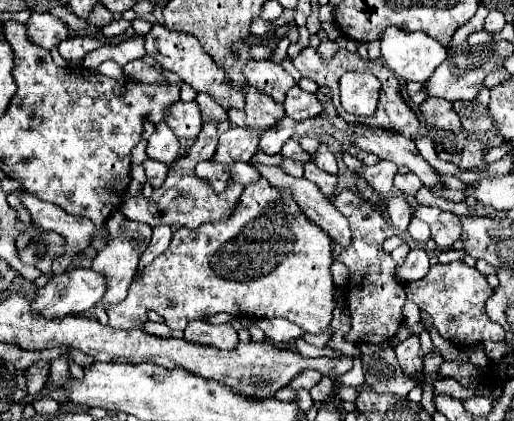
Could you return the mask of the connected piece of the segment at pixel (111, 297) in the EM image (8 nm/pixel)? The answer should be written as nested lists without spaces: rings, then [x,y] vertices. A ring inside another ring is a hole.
[[[120,210],[114,212],[108,218],[106,226],[108,226],[108,232],[110,232],[110,240],[108,240],[106,248],[96,254],[96,258],[92,262],[92,270],[98,272],[106,280],[106,294],[102,296],[100,304],[104,308],[110,308],[112,304],[118,304],[118,302],[122,302],[122,298],[126,298],[128,286],[130,286],[130,282],[134,280],[134,274],[136,274],[136,266],[138,266],[140,254],[146,250],[146,246],[150,242],[152,228],[150,226],[144,226],[140,222],[127,220]],[[124,224],[126,224],[126,228],[130,228],[130,236],[128,236],[126,230],[122,230]]]

